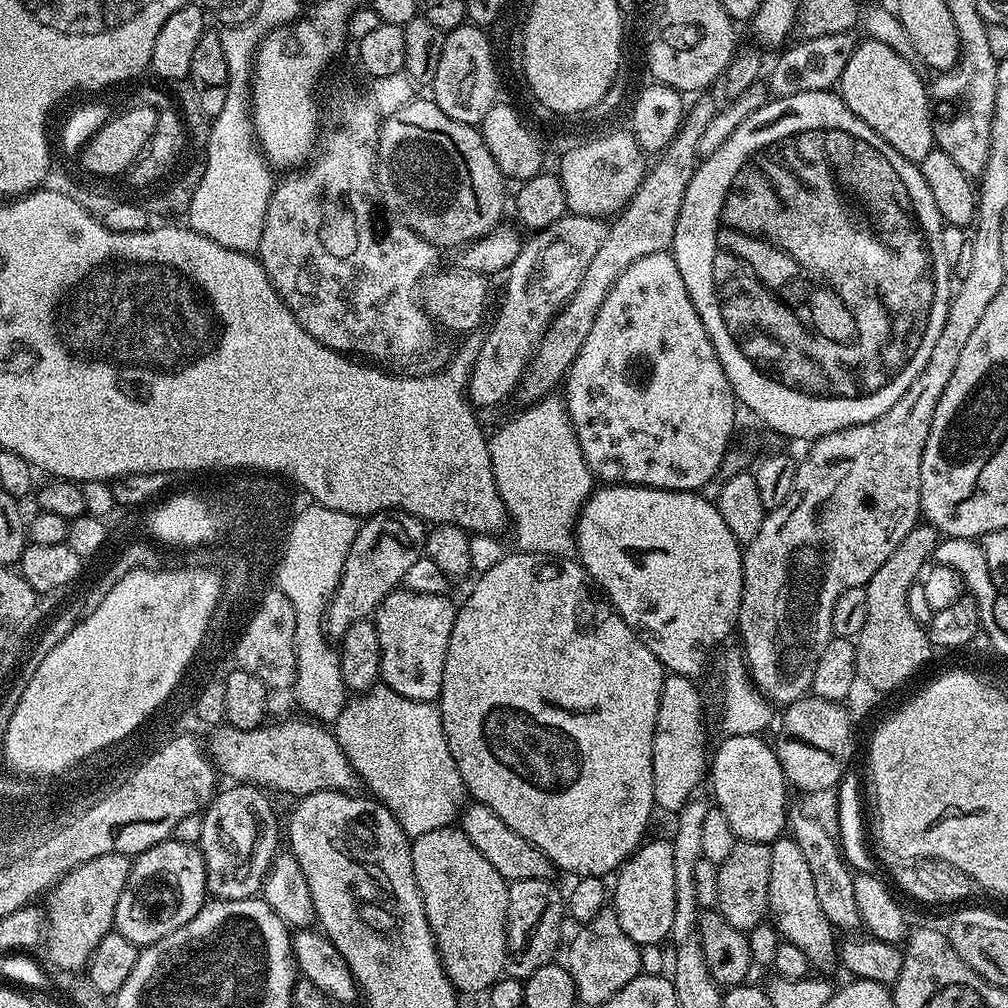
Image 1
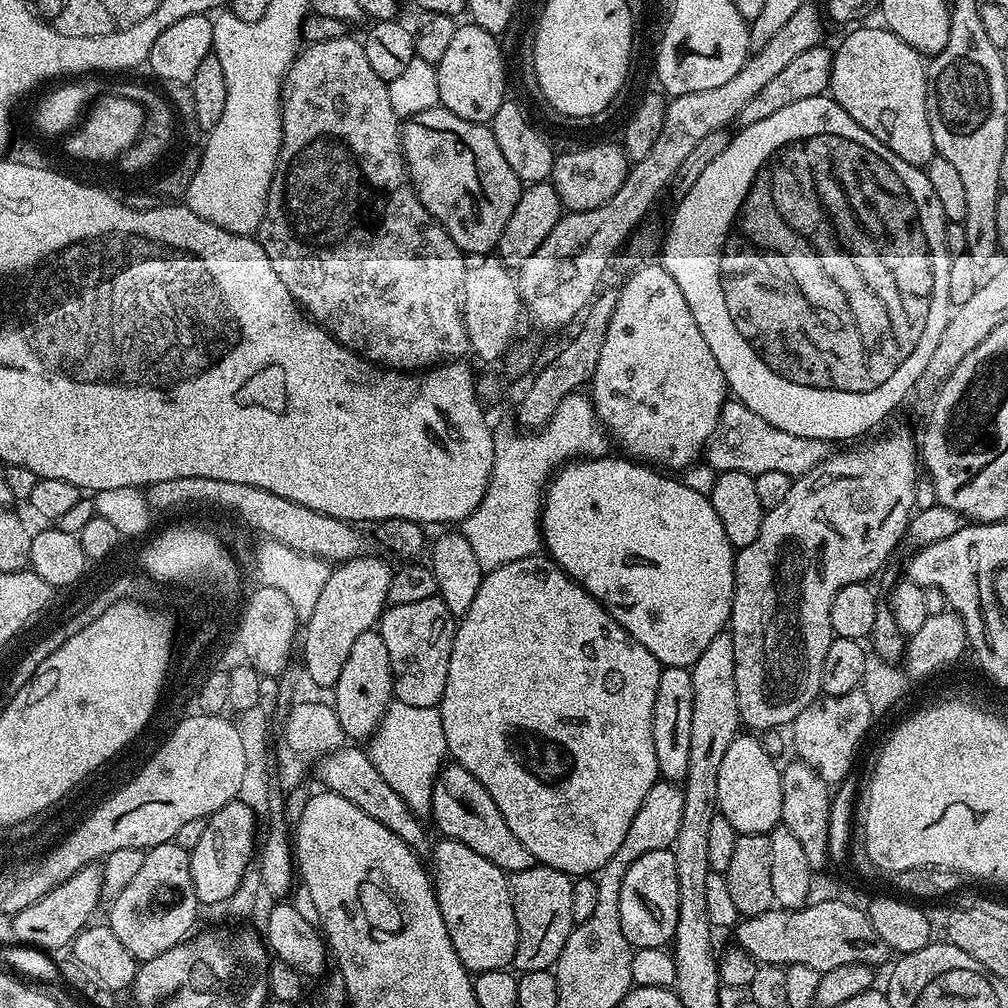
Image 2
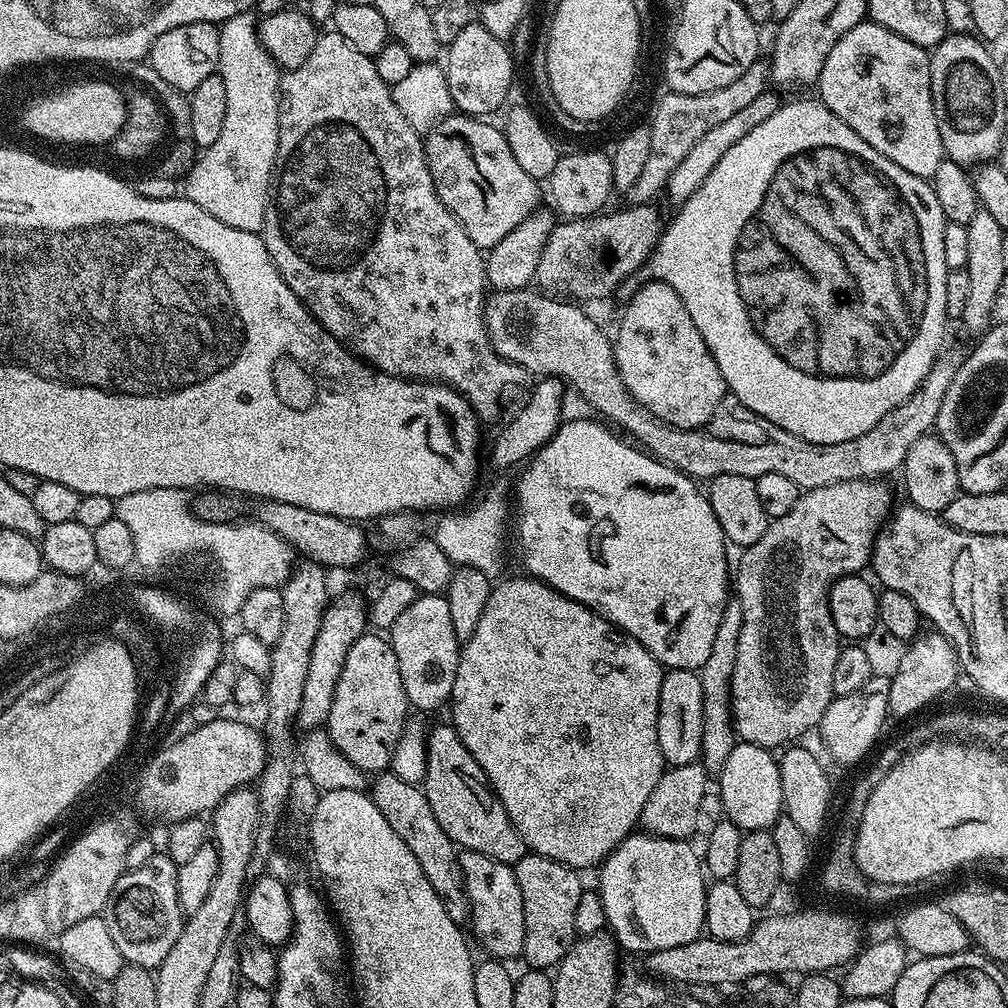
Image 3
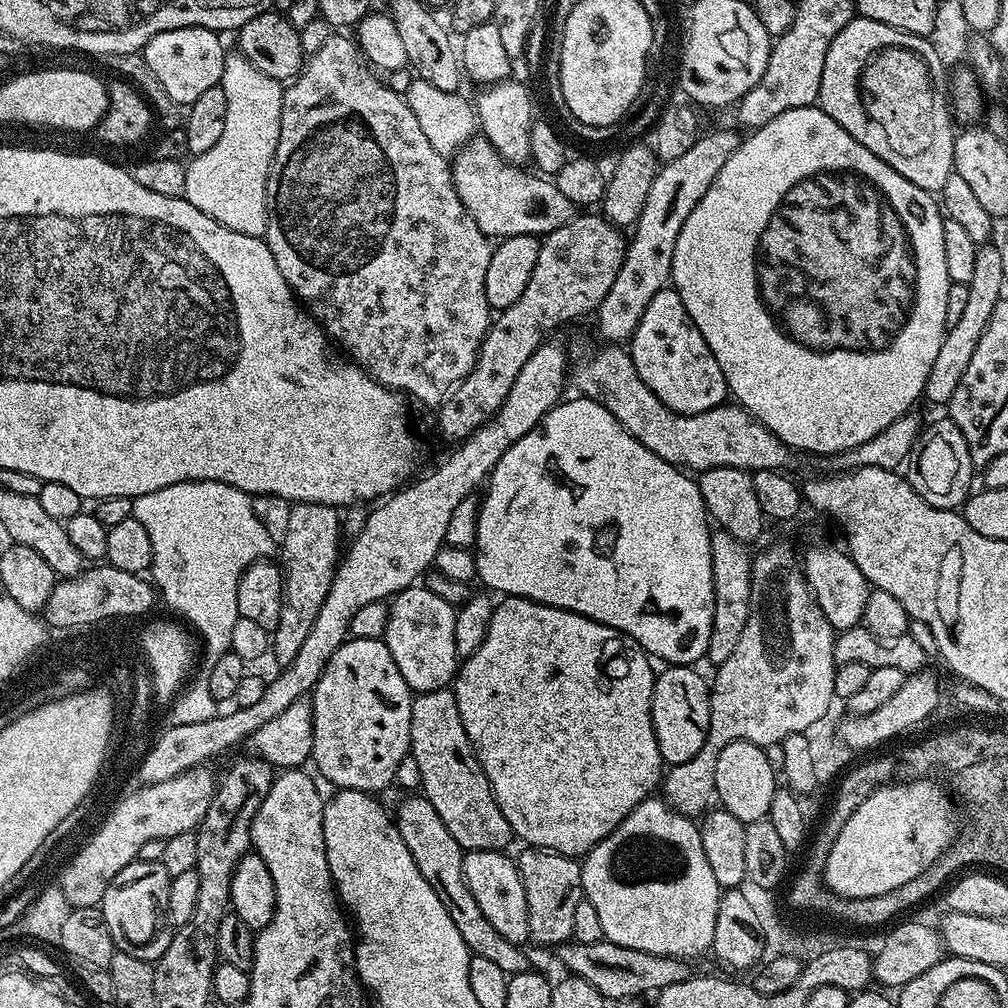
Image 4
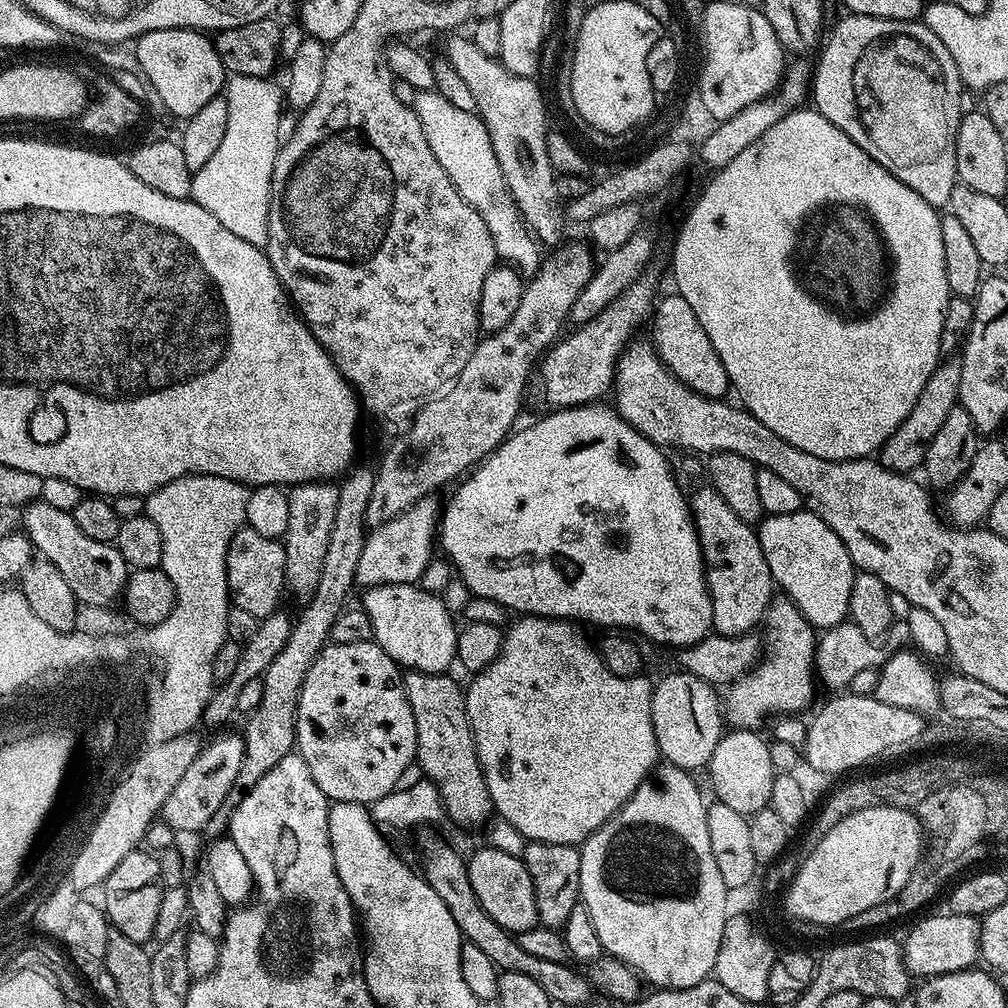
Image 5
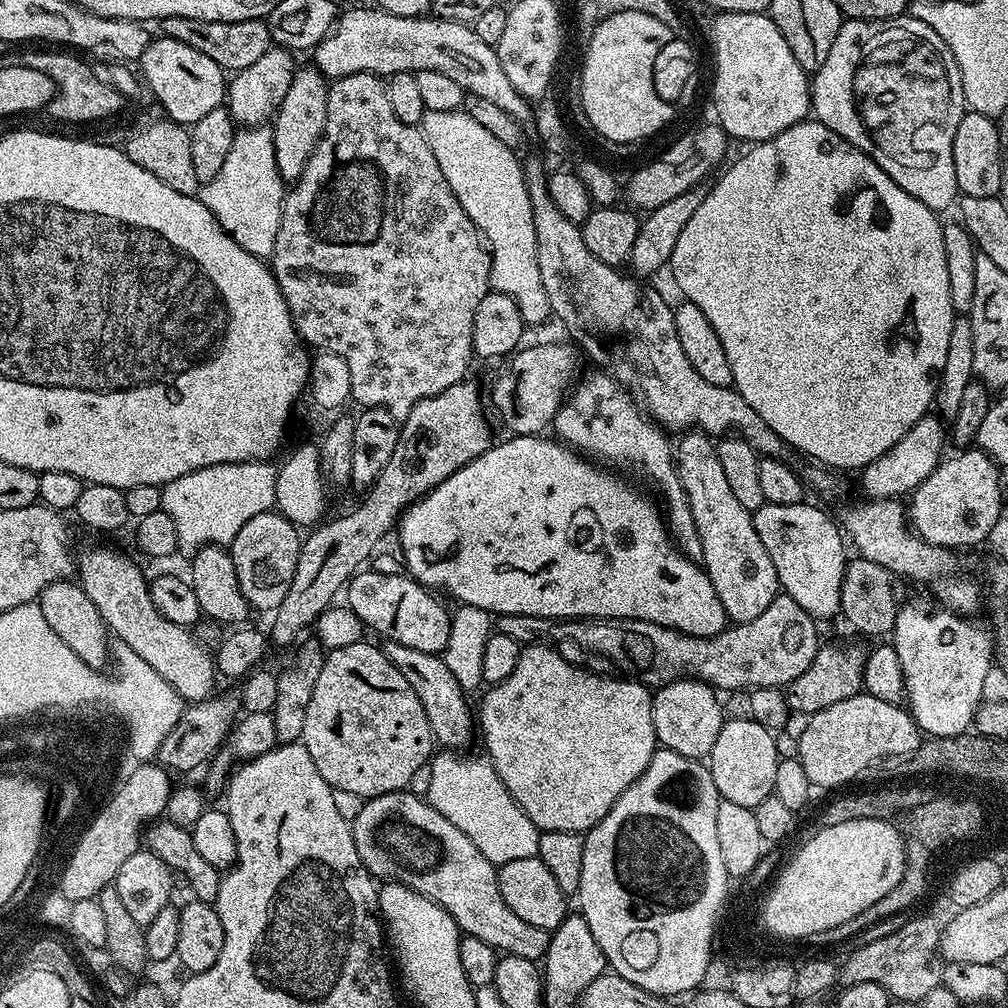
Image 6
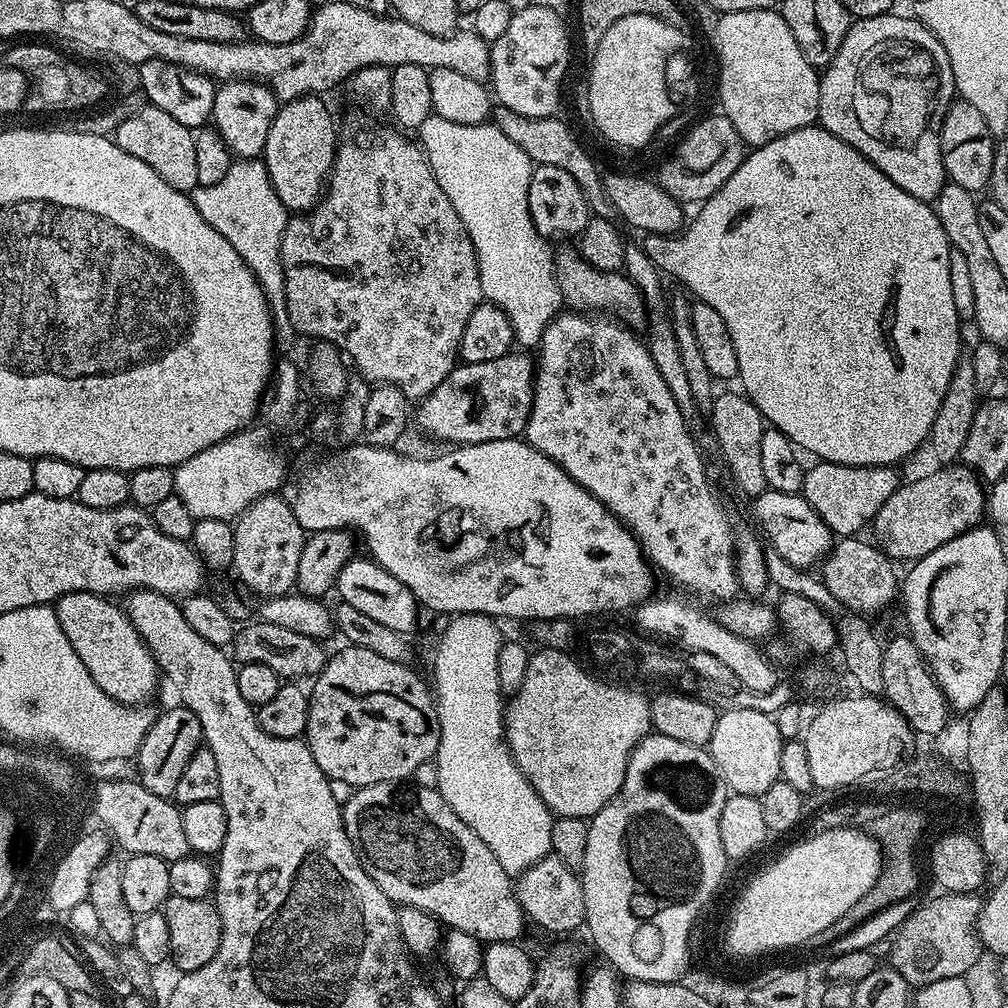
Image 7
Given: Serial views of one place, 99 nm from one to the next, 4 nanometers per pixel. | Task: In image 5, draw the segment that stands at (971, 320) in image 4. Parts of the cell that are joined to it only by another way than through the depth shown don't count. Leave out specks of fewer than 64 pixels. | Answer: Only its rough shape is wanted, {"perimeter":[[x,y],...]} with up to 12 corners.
{"perimeter":[[936,365],[914,410],[880,449],[891,472],[912,474],[958,407],[962,366]]}

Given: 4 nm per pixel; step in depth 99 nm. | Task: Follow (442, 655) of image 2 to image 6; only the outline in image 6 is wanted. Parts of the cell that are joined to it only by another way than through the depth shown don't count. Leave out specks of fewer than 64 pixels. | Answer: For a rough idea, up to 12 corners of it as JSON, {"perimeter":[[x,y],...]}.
{"perimeter":[[357,571],[347,607],[365,629],[443,653],[452,618],[407,574]]}

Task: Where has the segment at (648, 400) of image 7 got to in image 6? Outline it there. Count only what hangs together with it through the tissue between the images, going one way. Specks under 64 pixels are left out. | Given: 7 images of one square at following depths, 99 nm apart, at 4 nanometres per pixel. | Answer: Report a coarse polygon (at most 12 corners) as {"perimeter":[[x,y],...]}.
{"perimeter":[[615,376],[579,377],[552,419],[593,461],[649,476],[673,541],[700,539],[669,433]]}

